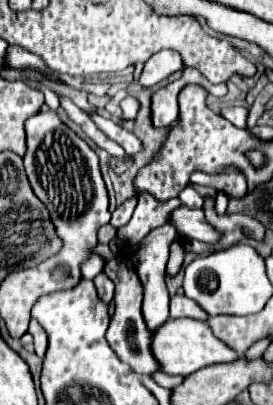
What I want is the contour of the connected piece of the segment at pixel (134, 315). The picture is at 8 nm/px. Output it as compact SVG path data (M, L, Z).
M113 258L105 264L103 272L115 282L115 314L111 318L109 330L107 330L107 342L113 348L113 352L119 356L119 360L123 360L125 364L129 364L129 368L139 374L139 376L153 376L155 372L161 372L161 366L157 362L157 358L151 352L151 342L153 342L153 334L147 330L143 316L141 316L141 286L139 286L139 276L133 268L133 264L125 258Z

